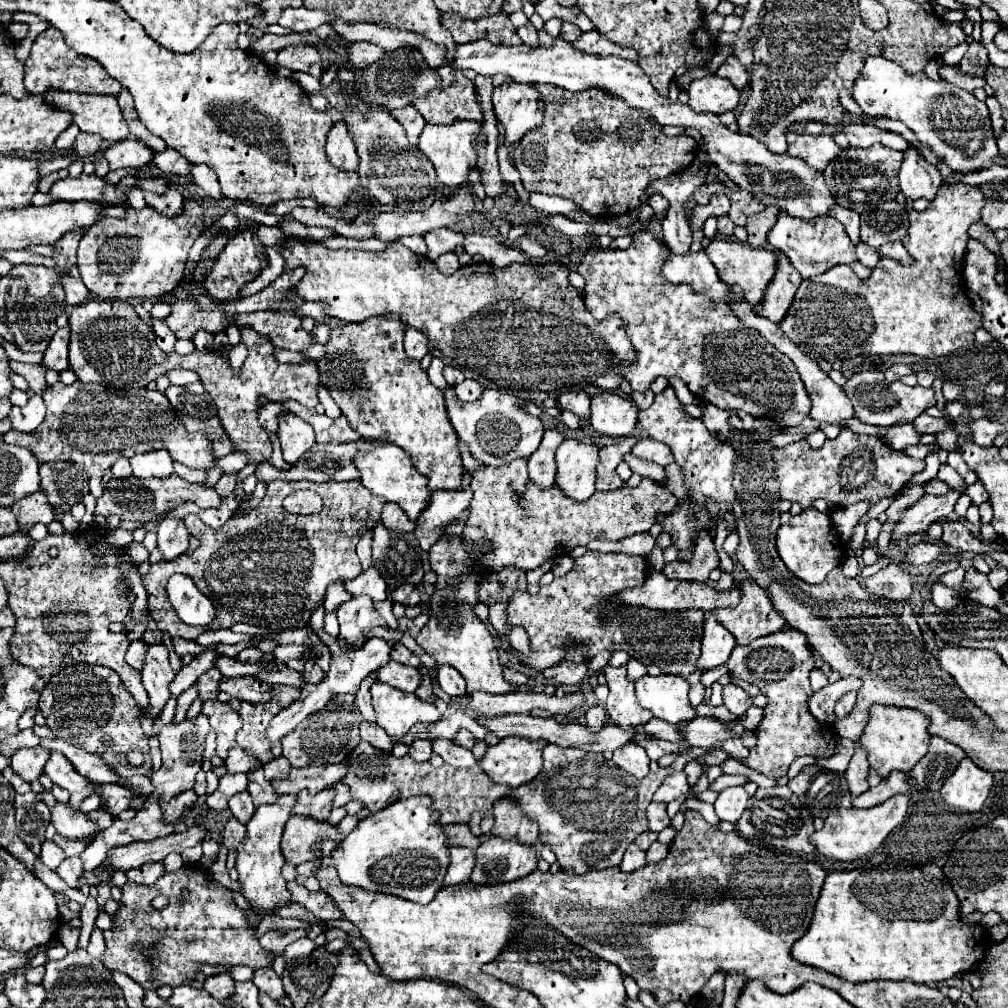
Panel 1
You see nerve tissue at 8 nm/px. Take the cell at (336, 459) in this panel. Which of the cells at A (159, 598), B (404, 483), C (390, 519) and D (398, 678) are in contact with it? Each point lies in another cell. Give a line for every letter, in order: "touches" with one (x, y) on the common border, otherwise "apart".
A: touches (312, 482)
B: touches (354, 464)
C: apart
D: apart

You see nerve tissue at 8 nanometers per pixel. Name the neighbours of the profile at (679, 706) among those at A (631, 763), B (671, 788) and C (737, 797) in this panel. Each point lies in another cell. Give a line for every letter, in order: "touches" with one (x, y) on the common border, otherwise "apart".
A: apart
B: apart
C: apart

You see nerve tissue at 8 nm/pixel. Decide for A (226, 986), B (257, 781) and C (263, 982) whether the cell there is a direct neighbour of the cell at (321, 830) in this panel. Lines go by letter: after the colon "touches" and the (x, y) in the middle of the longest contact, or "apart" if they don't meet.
A: apart
B: apart
C: apart

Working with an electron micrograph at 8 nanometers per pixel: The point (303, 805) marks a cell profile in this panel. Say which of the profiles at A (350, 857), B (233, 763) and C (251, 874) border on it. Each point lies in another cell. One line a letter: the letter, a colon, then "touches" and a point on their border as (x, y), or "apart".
A: apart
B: apart
C: touches (293, 805)

